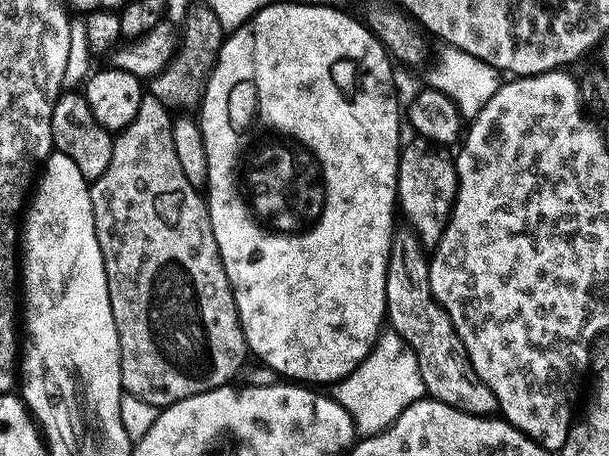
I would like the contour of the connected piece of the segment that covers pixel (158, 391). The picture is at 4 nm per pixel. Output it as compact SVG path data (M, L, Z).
M150 92L138 104L138 116L130 120L125 130L119 131L112 139L110 164L106 164L106 172L94 179L90 186L90 204L94 208L94 228L98 236L98 248L102 252L102 260L106 268L106 288L110 296L110 312L114 312L114 328L118 328L118 348L120 349L120 385L123 393L138 396L138 400L146 400L146 404L154 404L158 408L173 406L175 402L186 400L190 396L198 396L202 392L217 390L220 386L229 385L236 373L246 366L244 357L249 357L248 342L244 339L240 323L240 309L234 304L234 292L230 280L226 276L226 268L222 264L222 256L218 252L216 229L210 224L208 203L201 191L186 175L182 173L182 164L174 149L174 118L170 111Z

